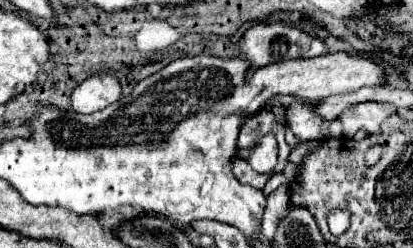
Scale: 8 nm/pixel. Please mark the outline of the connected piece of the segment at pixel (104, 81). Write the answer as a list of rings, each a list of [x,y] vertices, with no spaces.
[[[99,73],[85,79],[71,93],[71,109],[77,113],[95,113],[119,101],[121,85],[111,73]]]

